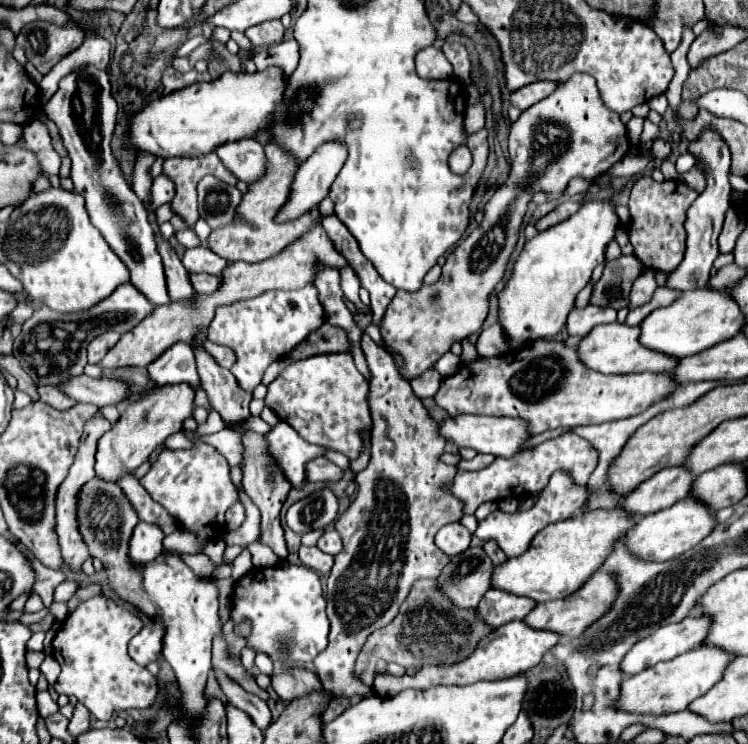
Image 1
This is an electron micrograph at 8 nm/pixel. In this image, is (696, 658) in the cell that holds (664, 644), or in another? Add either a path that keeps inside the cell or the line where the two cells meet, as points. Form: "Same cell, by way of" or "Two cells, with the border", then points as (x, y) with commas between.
Two cells, with the border (626, 676), (637, 675), (637, 673), (655, 666), (657, 663), (674, 659), (677, 655), (687, 653), (687, 651), (696, 649), (705, 643)

